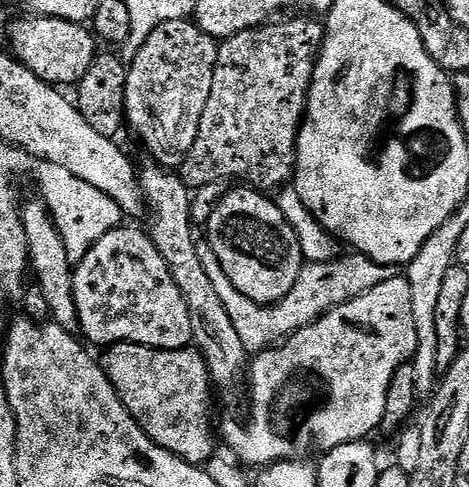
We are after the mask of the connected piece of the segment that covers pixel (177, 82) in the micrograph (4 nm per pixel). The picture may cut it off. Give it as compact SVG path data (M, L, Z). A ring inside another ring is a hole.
M185 19L160 23L160 25L148 35L148 39L146 39L144 45L140 47L140 51L134 61L129 62L126 83L125 124L128 126L128 129L130 127L131 131L146 144L146 149L150 152L149 160L161 165L163 169L171 171L181 170L182 164L186 161L186 156L192 151L192 143L196 143L196 135L200 131L200 115L204 115L204 107L208 107L208 95L212 95L212 75L216 71L218 46L219 42L215 40L215 38L208 36L193 20Z

